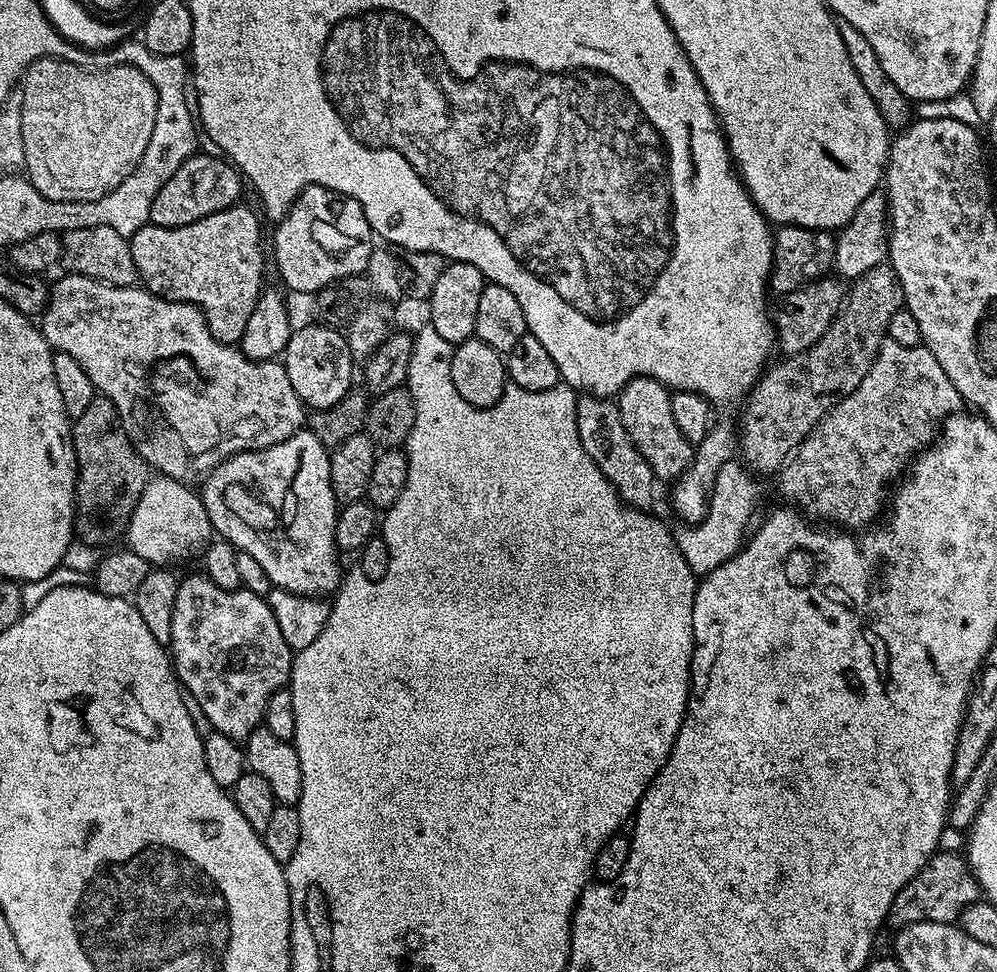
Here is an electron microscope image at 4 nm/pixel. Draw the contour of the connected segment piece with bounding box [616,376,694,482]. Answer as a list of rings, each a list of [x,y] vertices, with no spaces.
[[[639,376],[631,380],[618,394],[616,405],[620,411],[622,426],[626,426],[626,434],[630,434],[630,442],[646,458],[657,481],[679,481],[680,476],[692,464],[694,446],[682,438],[682,430],[674,422],[674,414],[670,411],[672,392],[649,376]]]

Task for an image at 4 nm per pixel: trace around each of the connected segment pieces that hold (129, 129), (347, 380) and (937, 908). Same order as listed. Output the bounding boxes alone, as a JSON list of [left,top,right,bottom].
[[18,56,158,202],[282,322,354,410],[887,851,981,930]]

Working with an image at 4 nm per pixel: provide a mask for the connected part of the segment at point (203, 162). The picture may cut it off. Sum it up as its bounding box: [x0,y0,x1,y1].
[148,154,242,228]

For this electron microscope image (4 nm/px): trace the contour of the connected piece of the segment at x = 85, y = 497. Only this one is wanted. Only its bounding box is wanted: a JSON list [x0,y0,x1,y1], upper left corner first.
[71,394,150,544]

